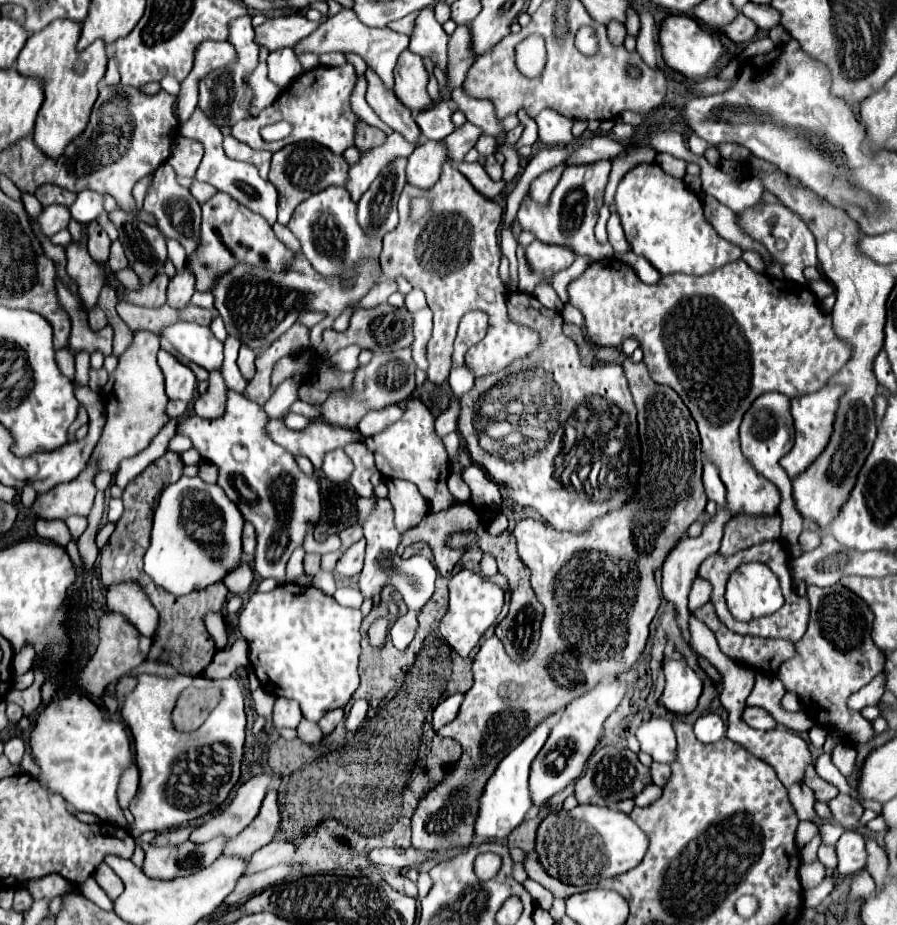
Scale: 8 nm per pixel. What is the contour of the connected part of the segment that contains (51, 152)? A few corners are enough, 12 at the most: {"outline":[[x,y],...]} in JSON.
{"outline":[[81,24],[29,36],[17,72],[43,82],[33,140],[61,158],[89,124],[107,68]]}

